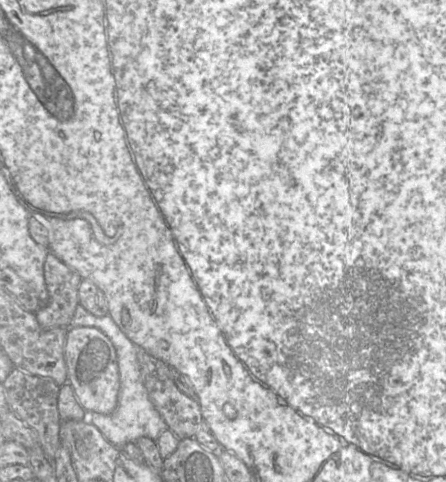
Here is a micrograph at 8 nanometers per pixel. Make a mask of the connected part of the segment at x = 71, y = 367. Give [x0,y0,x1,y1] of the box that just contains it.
[65,327,120,414]

